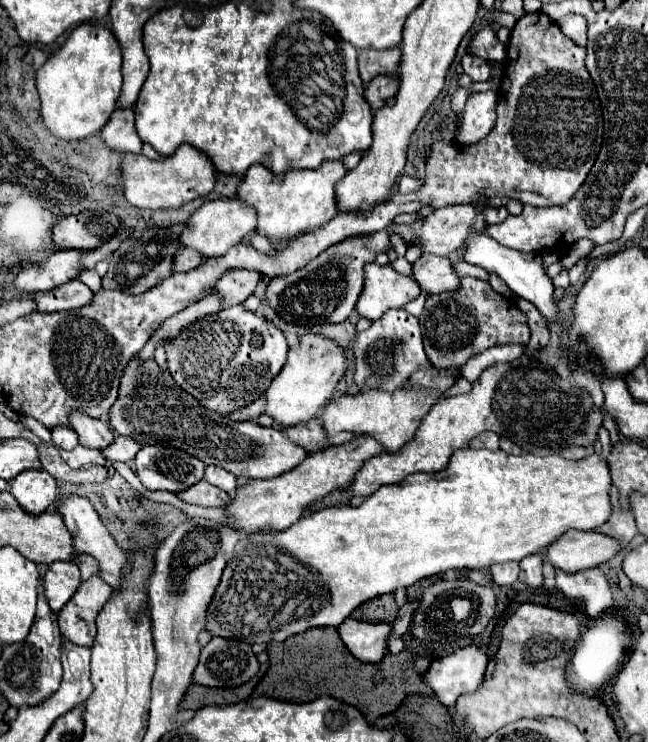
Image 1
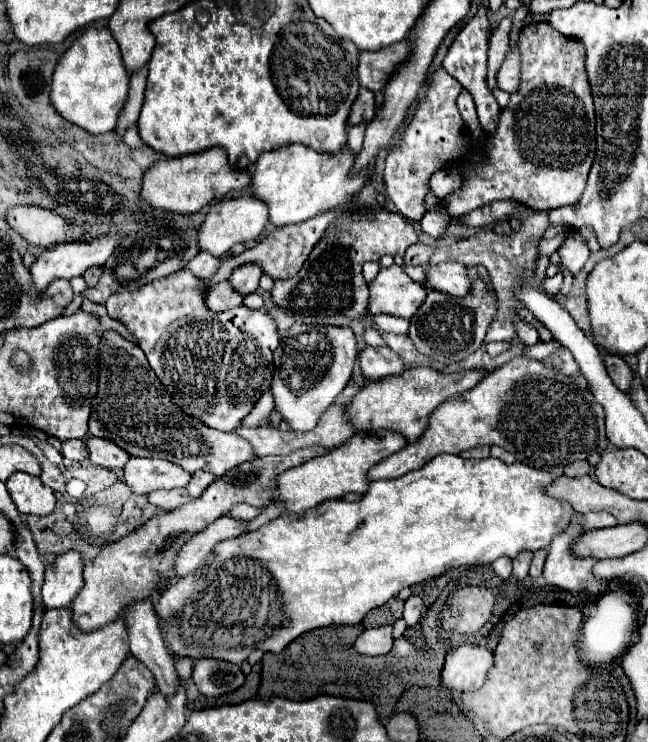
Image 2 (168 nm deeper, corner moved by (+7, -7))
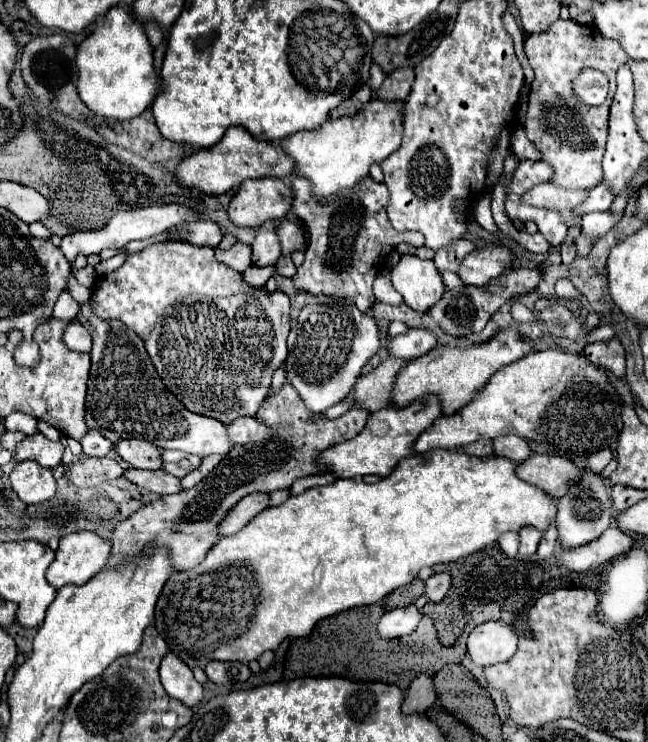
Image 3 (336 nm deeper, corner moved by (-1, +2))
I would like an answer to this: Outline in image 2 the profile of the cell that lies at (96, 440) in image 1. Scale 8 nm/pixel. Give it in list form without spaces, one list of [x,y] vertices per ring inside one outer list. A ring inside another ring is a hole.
[[[90,438],[88,442],[88,450],[90,450],[90,462],[96,466],[104,466],[104,468],[124,468],[126,462],[130,460],[130,454],[124,452],[120,446],[104,440],[104,438]]]

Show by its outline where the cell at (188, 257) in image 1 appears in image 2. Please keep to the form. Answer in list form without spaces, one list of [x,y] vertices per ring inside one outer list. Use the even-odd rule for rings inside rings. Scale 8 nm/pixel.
[[[200,252],[196,258],[192,258],[192,260],[186,264],[186,268],[192,270],[194,276],[204,278],[204,280],[212,278],[212,276],[216,274],[218,266],[220,266],[220,258],[212,256],[212,254],[208,254],[208,252]]]

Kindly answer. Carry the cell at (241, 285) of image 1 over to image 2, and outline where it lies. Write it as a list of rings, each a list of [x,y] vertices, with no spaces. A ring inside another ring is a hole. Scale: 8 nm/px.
[[[242,264],[240,268],[236,268],[236,270],[232,272],[230,282],[232,282],[232,286],[234,286],[242,296],[248,296],[248,294],[256,292],[258,282],[260,282],[260,276],[262,276],[260,264]]]

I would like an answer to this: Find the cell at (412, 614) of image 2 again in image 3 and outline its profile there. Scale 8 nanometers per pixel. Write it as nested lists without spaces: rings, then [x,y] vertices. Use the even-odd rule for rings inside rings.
[[[438,573],[438,575],[432,575],[432,577],[424,583],[424,595],[428,597],[430,603],[438,603],[438,601],[442,601],[442,597],[446,595],[448,587],[450,587],[450,575]]]

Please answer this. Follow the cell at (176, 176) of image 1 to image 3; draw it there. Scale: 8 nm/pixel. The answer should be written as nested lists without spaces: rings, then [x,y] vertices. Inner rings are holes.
[[[230,127],[220,143],[206,149],[198,149],[192,155],[184,157],[182,163],[176,167],[176,181],[180,187],[198,189],[204,195],[216,197],[232,191],[246,179],[262,179],[262,177],[284,179],[292,173],[292,167],[294,161],[278,145],[256,141],[246,129]]]

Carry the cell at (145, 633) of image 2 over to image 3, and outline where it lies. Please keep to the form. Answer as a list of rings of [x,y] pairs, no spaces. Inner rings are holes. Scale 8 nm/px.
[[[172,651],[164,655],[160,663],[160,679],[166,693],[174,699],[180,699],[188,707],[200,703],[204,697],[202,685],[194,679],[190,667],[182,659],[178,659]]]

